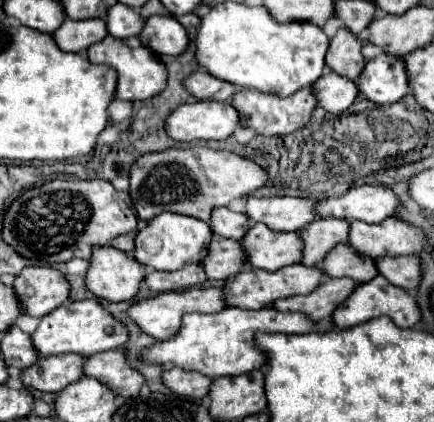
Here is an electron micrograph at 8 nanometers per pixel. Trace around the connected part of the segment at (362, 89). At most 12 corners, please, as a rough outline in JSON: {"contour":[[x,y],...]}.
{"contour":[[393,55],[365,63],[357,89],[377,105],[409,93],[405,63]]}

